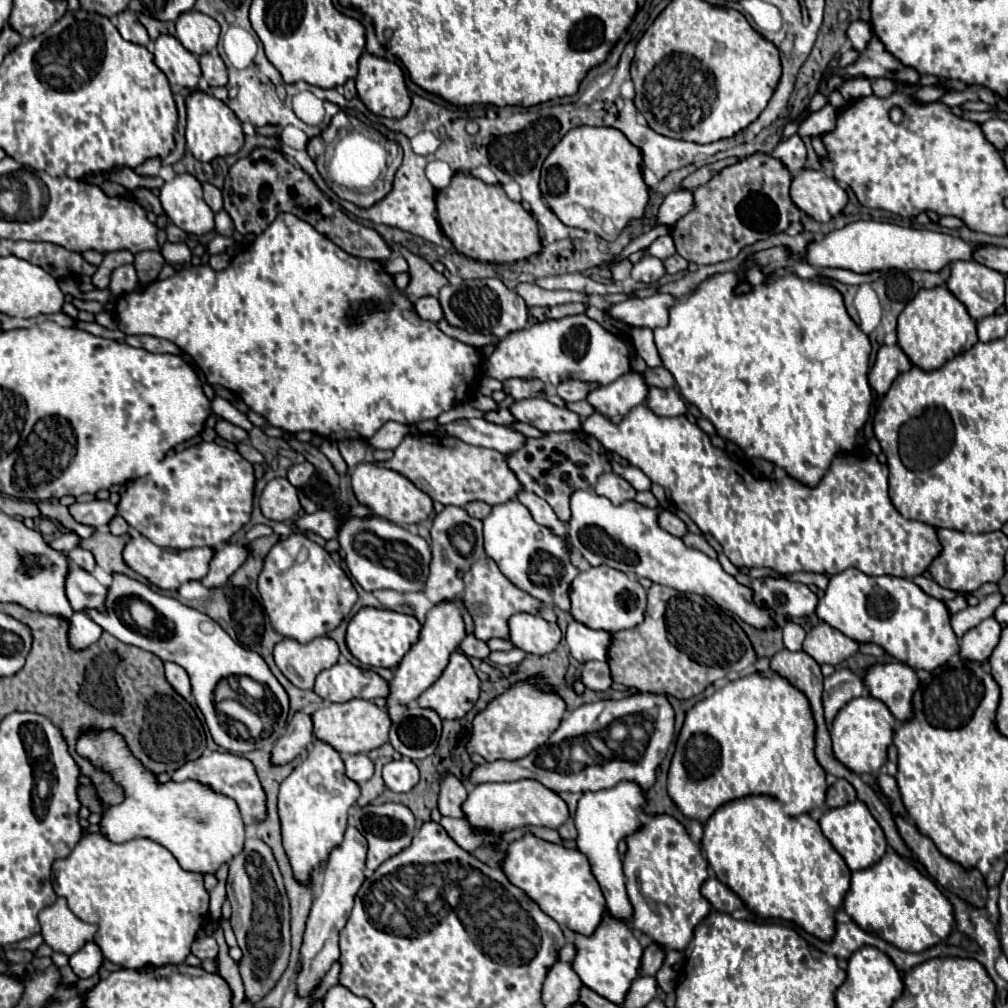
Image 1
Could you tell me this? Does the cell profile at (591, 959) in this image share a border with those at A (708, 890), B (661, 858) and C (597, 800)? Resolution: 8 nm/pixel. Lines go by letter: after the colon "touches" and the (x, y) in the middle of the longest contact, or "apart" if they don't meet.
A: apart
B: touches (631, 928)
C: touches (616, 917)

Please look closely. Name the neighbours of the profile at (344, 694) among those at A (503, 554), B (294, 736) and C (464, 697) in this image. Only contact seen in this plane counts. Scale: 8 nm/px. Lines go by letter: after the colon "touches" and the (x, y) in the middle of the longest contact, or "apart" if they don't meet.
A: apart
B: apart
C: apart

